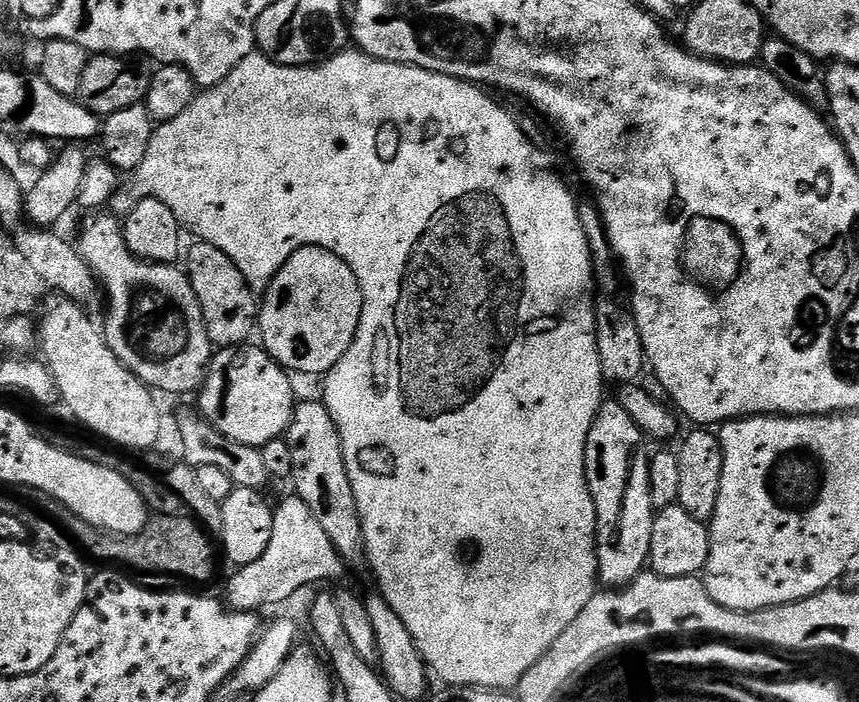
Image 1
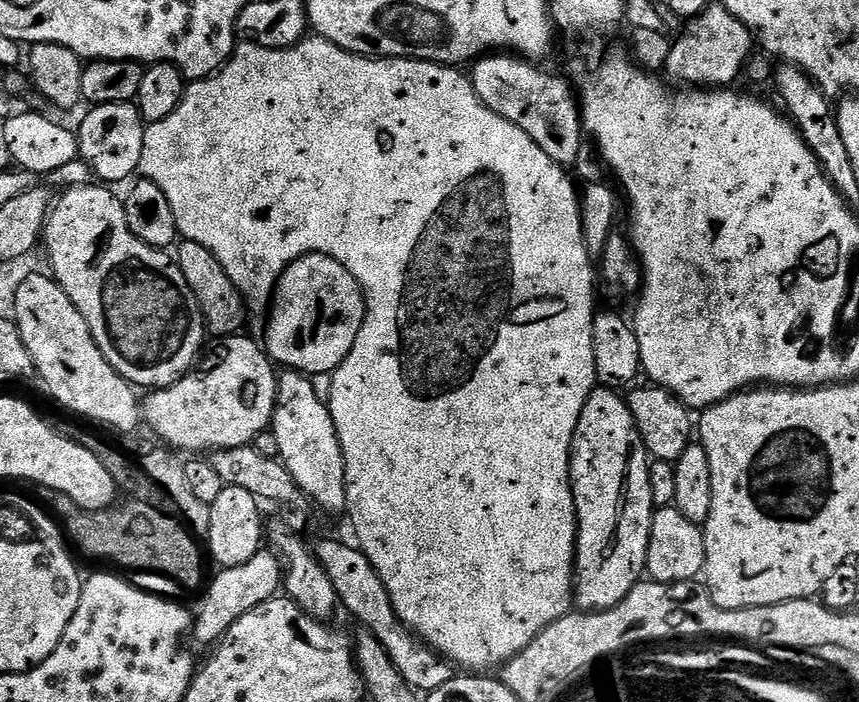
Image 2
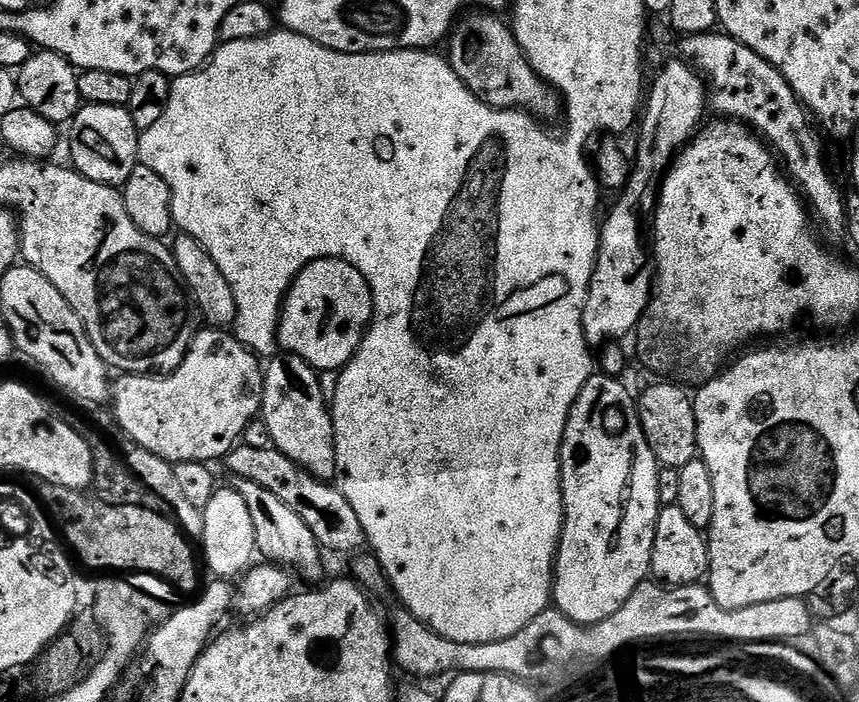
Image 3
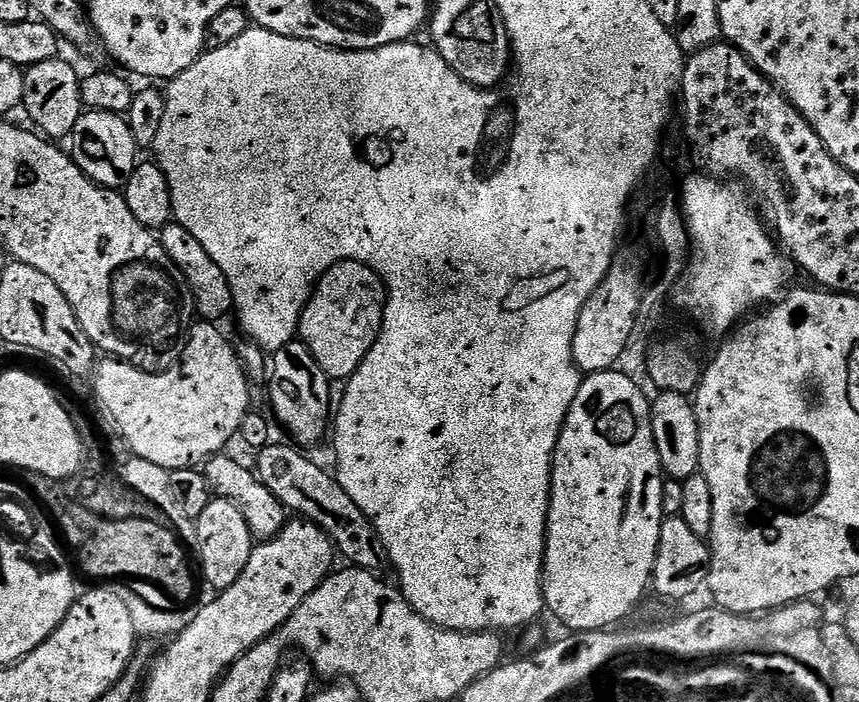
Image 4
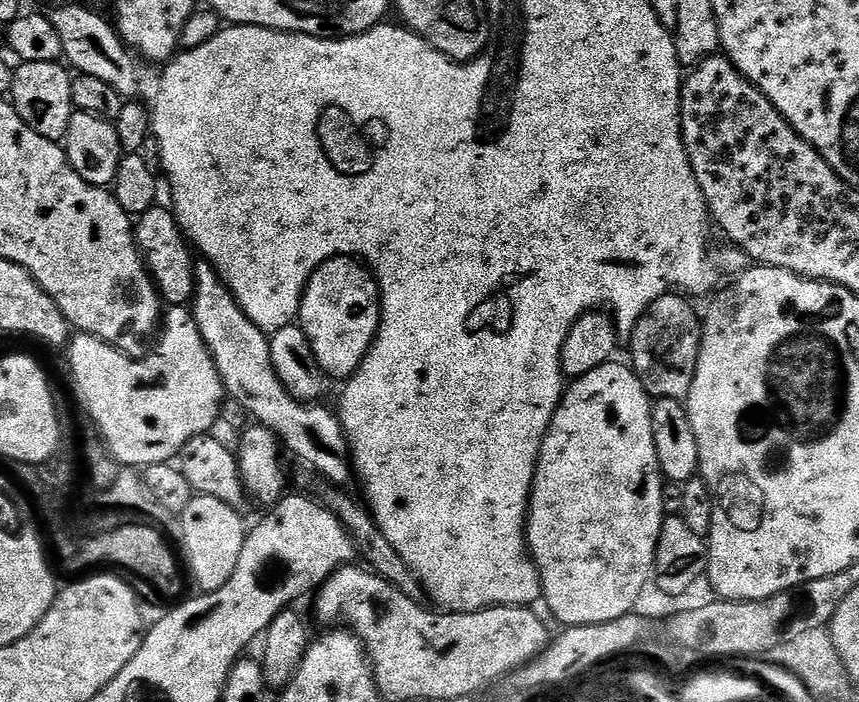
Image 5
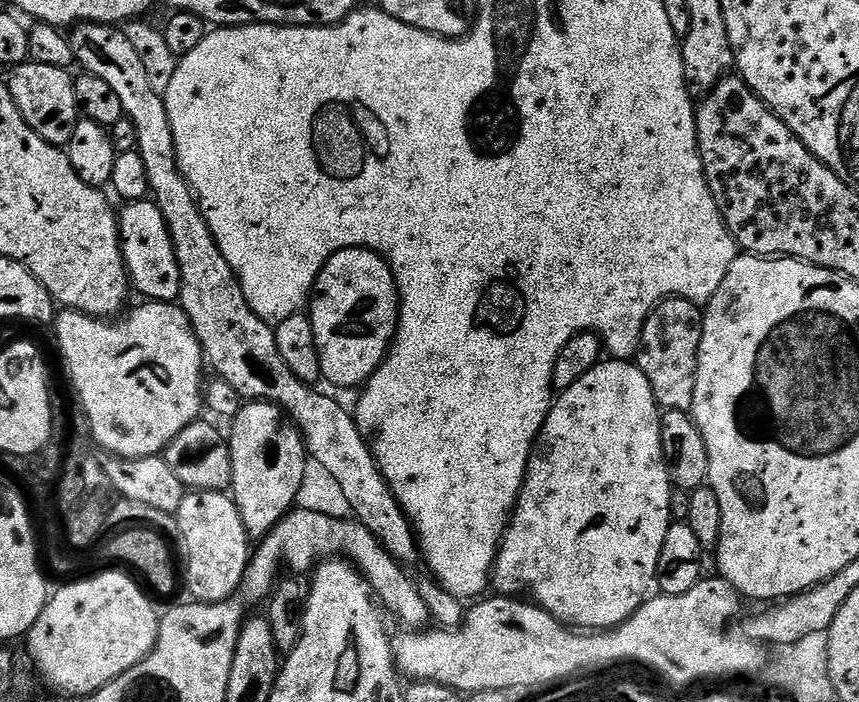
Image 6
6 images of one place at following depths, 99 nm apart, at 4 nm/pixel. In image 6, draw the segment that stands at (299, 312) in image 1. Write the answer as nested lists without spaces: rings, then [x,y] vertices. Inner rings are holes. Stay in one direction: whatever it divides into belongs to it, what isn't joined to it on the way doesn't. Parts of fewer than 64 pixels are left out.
[[[344,248],[335,252],[320,267],[316,286],[312,289],[310,319],[314,326],[314,338],[318,346],[320,375],[336,388],[356,388],[367,384],[376,372],[396,337],[396,327],[400,317],[400,295],[396,289],[396,279],[390,265],[377,252],[369,248]]]

